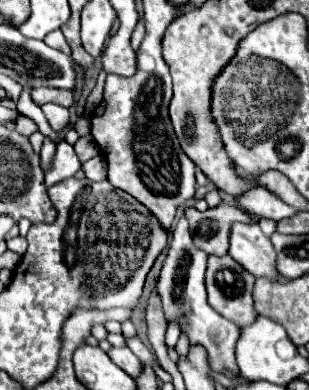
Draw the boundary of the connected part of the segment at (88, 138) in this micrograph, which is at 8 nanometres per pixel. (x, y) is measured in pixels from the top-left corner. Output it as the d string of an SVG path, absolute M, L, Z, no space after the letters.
M85 134L85 136L81 136L81 138L75 142L75 152L77 152L77 156L79 156L81 162L87 162L87 160L93 158L95 154L99 154L97 144L95 144L95 140L93 140L91 134Z

